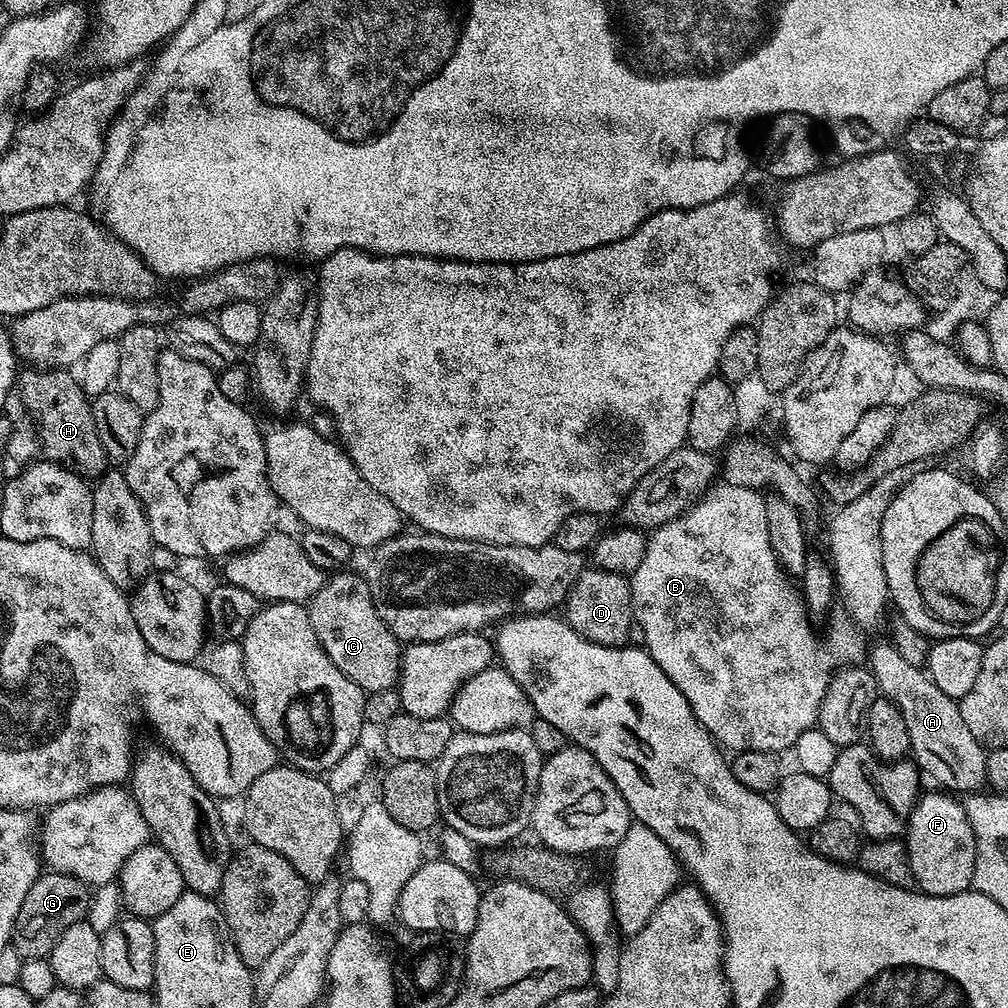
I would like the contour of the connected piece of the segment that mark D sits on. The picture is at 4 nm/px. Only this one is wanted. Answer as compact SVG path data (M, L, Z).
M595 566L585 567L584 573L568 591L568 599L562 605L562 612L569 626L575 628L582 639L611 648L627 645L628 635L634 632L632 585L629 577Z

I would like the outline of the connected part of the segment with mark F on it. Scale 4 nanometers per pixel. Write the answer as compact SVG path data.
M925 791L917 799L916 807L906 821L908 861L915 887L919 891L930 896L953 896L972 888L976 839L963 803L947 791L935 791Z

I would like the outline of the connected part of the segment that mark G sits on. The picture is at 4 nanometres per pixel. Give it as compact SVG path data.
M45 871L30 886L30 890L18 910L18 918L12 927L11 947L18 949L20 955L25 958L47 957L58 942L60 935L71 924L77 924L87 917L89 899L89 885L70 874Z

